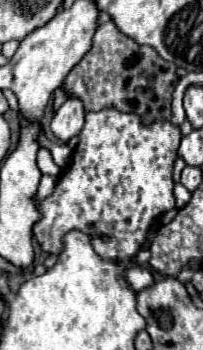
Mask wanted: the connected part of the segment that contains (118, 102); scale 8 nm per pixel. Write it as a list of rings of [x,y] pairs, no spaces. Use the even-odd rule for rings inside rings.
[[[108,21],[98,27],[92,49],[68,73],[62,89],[70,97],[78,97],[84,111],[114,107],[124,113],[134,113],[144,125],[150,125],[154,121],[170,119],[170,101],[176,83],[178,75],[174,63],[158,57],[158,53],[148,45],[138,45],[132,37],[120,33],[114,21]]]

